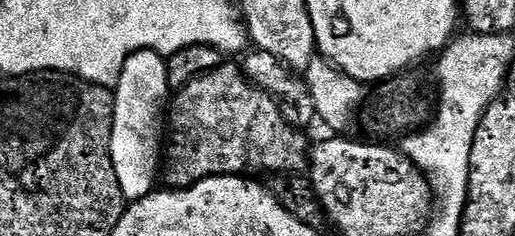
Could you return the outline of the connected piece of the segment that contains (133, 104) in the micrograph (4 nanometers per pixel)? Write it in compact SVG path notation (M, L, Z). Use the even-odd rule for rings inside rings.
M139 50L126 60L120 79L114 87L116 107L114 108L114 128L112 142L112 166L118 176L125 199L129 203L139 202L153 193L152 186L158 182L162 170L162 151L166 145L166 107L170 102L168 88L168 64L155 50Z

